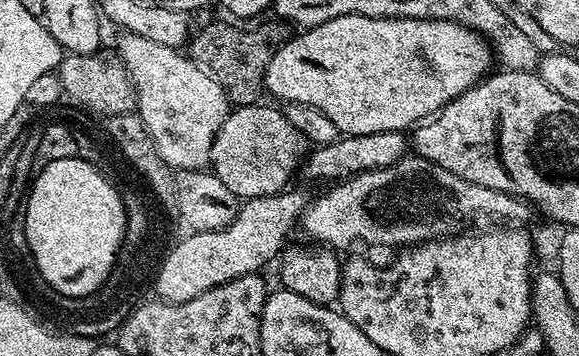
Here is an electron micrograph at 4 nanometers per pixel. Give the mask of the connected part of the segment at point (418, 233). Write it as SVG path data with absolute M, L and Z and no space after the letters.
M418 155L403 157L393 167L377 171L354 174L342 183L335 183L324 197L310 202L301 218L301 229L308 233L312 242L336 251L344 251L351 241L364 241L367 245L399 245L410 247L421 245L425 241L438 241L441 237L458 234L464 228L463 217L474 213L488 213L491 217L504 217L507 223L523 223L527 217L529 205L511 193L498 193L489 187L481 187L461 179L452 168L433 163Z

